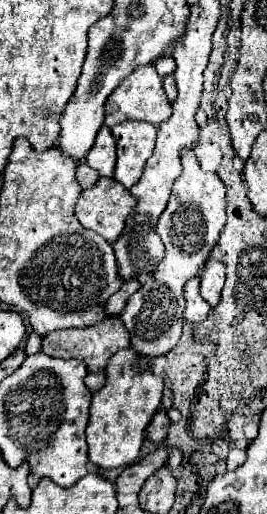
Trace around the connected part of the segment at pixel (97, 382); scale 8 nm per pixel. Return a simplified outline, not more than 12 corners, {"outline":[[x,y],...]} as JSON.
{"outline":[[105,371],[89,373],[85,383],[91,391],[105,385]]}

